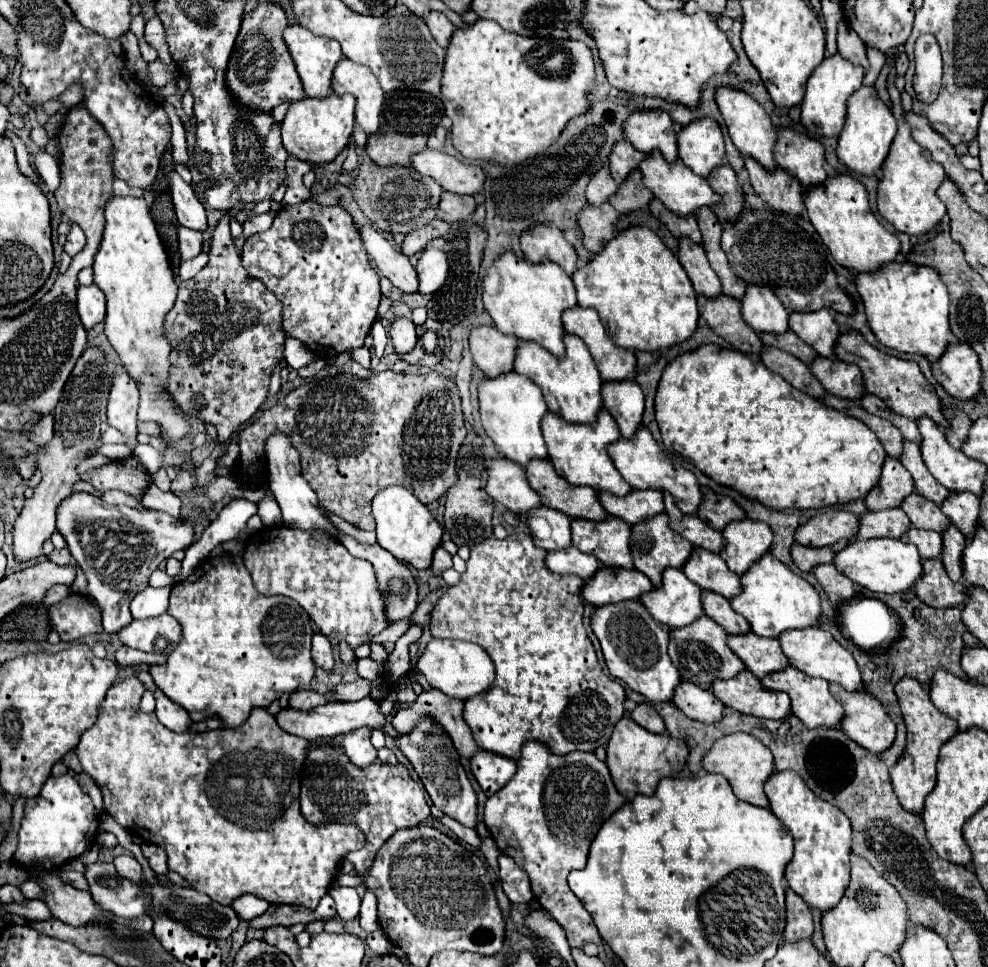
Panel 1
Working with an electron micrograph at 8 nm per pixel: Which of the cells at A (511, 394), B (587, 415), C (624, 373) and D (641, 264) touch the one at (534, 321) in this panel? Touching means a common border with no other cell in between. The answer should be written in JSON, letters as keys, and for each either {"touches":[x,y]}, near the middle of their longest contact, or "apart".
{"A":"apart","B":{"touches":[547,349]},"C":{"touches":[561,317]},"D":{"touches":[574,288]}}

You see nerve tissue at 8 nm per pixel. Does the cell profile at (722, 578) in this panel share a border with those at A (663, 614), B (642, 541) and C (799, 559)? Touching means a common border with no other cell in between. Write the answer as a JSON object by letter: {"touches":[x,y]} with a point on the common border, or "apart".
{"A":{"touches":[691,580]},"B":{"touches":[688,559]},"C":"apart"}

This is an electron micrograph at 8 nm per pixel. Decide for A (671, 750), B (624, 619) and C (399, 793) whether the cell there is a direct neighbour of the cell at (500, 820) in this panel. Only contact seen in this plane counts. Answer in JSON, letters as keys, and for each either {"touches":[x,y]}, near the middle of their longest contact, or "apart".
{"A":{"touches":[613,782]},"B":"apart","C":"apart"}

